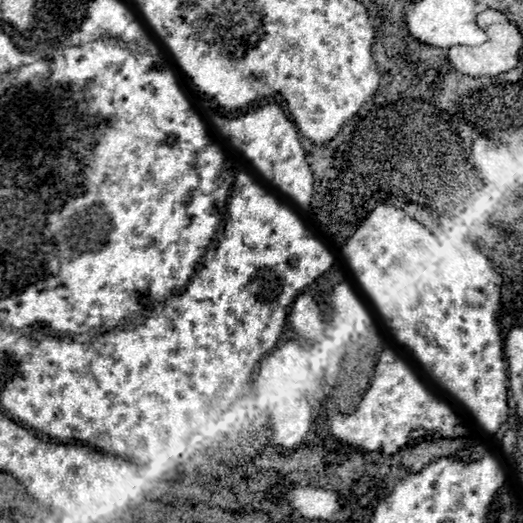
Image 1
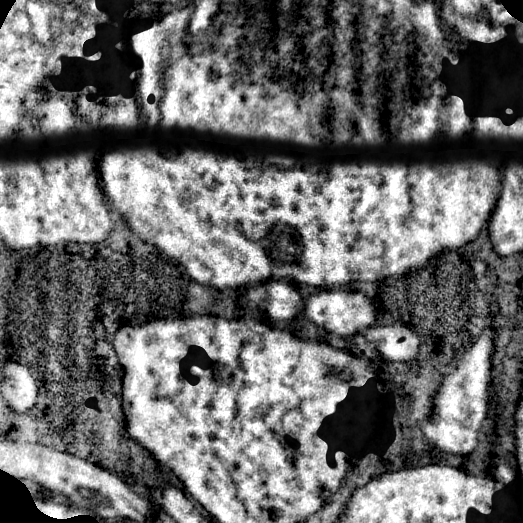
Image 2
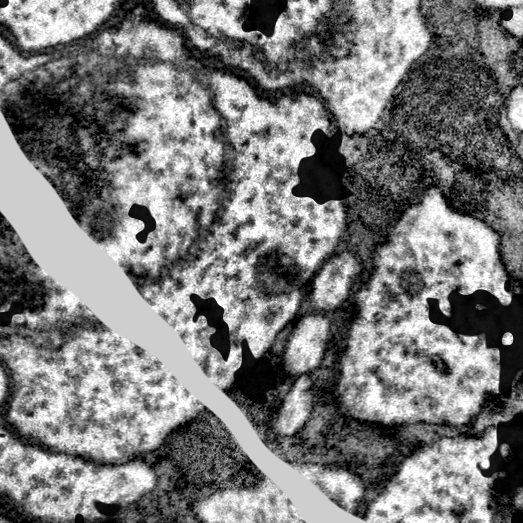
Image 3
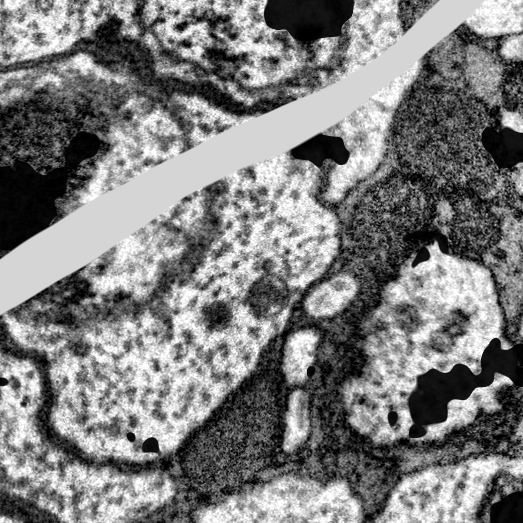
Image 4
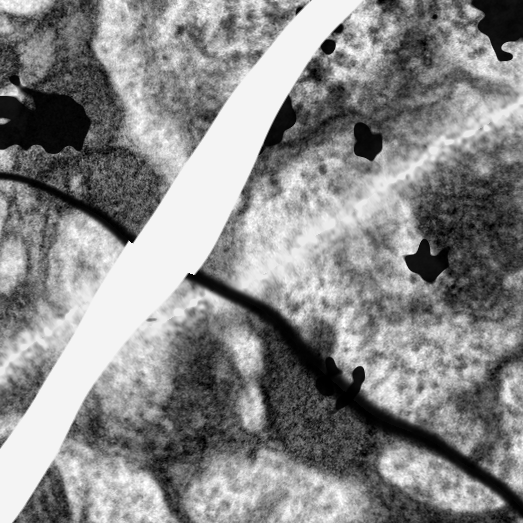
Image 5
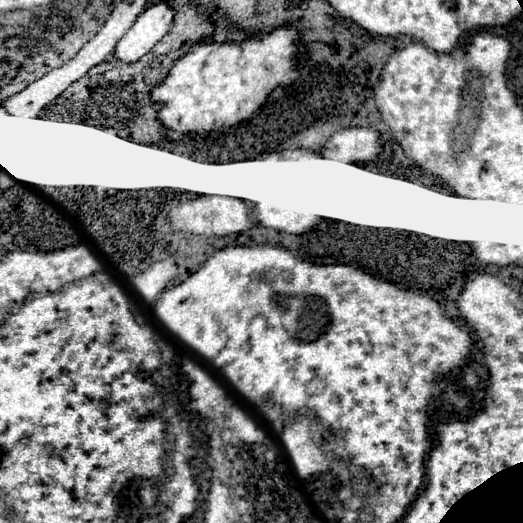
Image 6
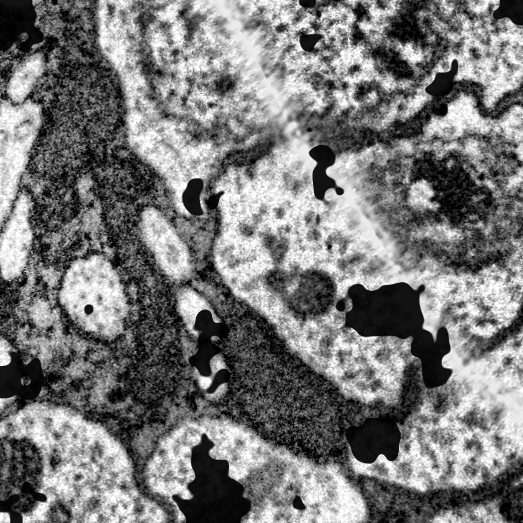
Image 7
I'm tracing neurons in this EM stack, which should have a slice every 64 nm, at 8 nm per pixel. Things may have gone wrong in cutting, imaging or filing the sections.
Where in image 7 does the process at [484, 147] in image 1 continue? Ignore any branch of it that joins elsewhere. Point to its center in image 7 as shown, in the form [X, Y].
[20, 86]

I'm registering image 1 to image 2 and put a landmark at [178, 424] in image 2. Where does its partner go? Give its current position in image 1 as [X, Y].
[445, 292]

